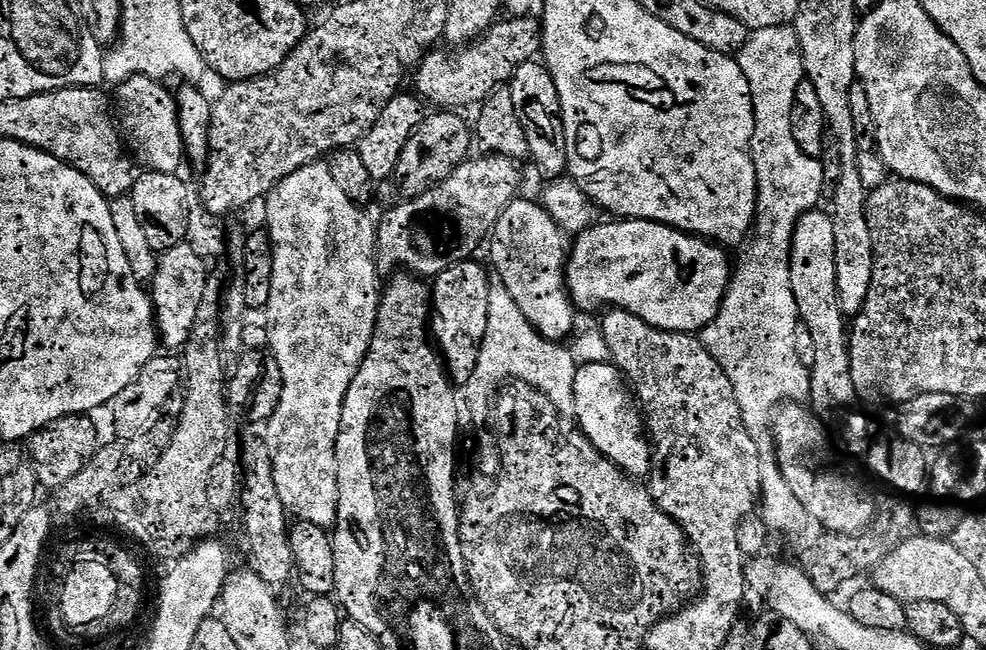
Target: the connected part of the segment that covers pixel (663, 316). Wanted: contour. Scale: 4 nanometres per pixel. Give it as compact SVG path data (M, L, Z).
M617 219L616 224L593 223L588 228L575 237L576 245L571 245L570 255L566 260L566 291L575 307L588 308L591 304L608 304L613 309L629 312L637 316L639 320L645 320L652 328L660 328L664 332L687 332L689 334L699 333L716 315L720 309L720 303L724 300L724 294L728 291L728 281L730 279L730 264L728 268L729 253L721 245L709 242L698 236L690 236L687 232L679 232L676 228L671 228L665 224L655 224L649 220L626 220Z

